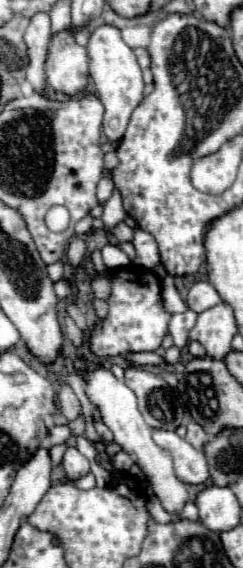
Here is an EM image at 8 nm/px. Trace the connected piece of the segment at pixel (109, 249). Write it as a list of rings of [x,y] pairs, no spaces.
[[[105,244],[101,248],[101,254],[103,254],[103,262],[107,268],[115,270],[115,268],[127,268],[131,266],[131,258],[119,248],[119,246],[113,246],[113,244]]]

